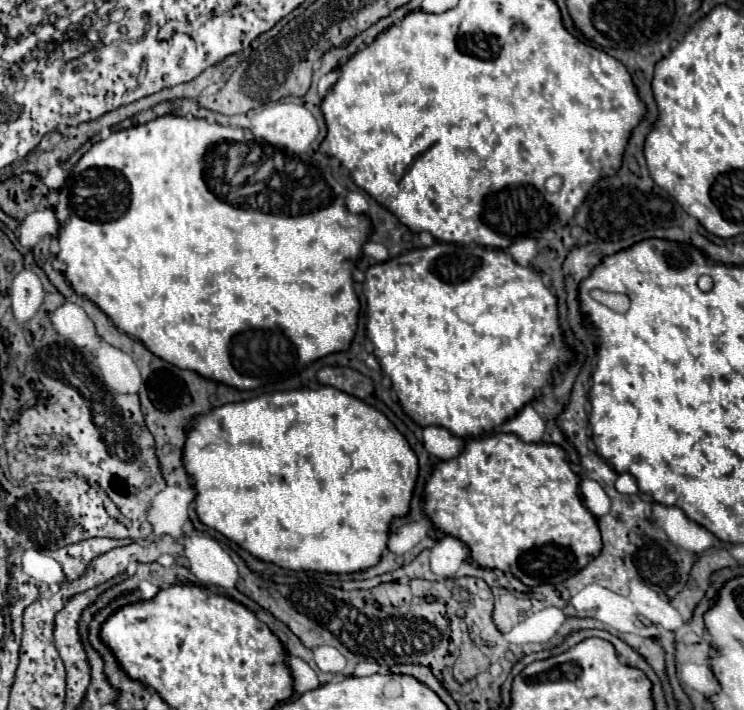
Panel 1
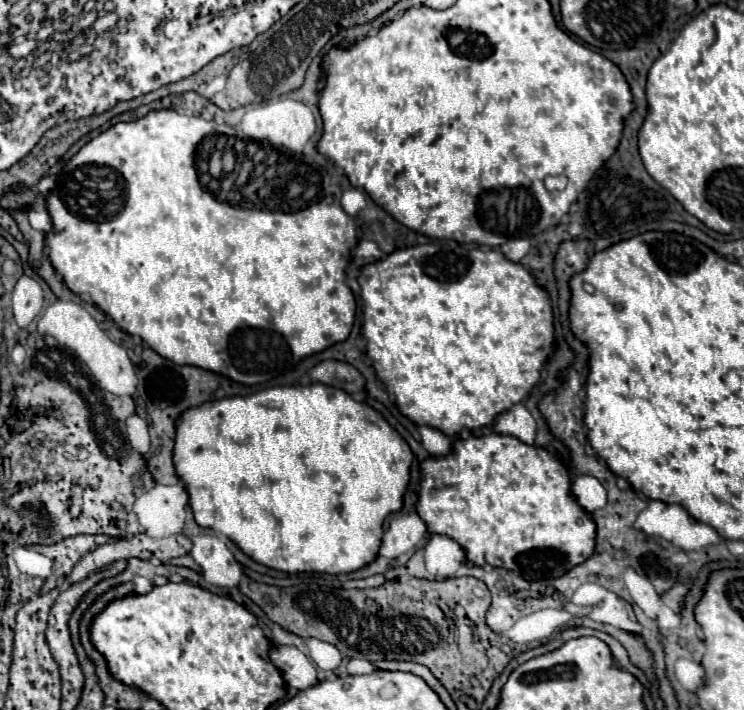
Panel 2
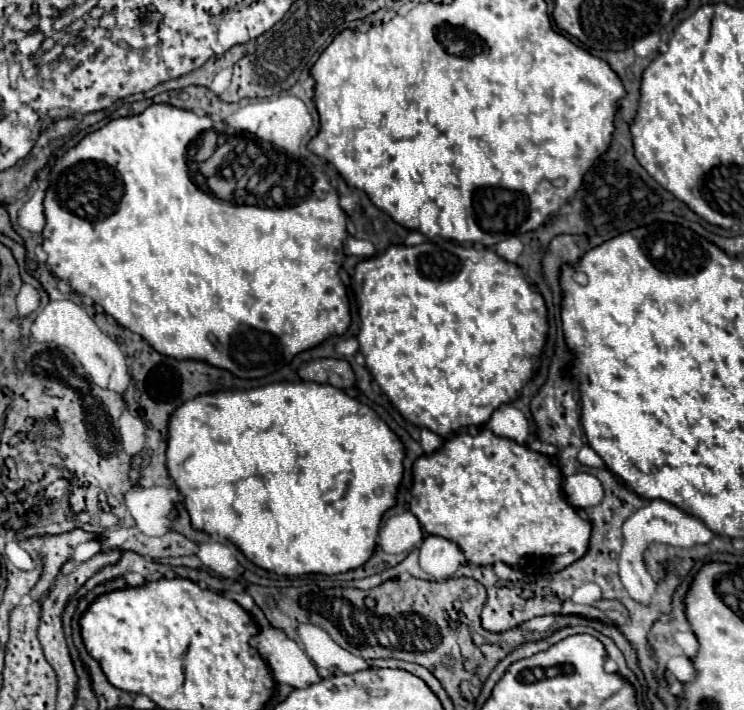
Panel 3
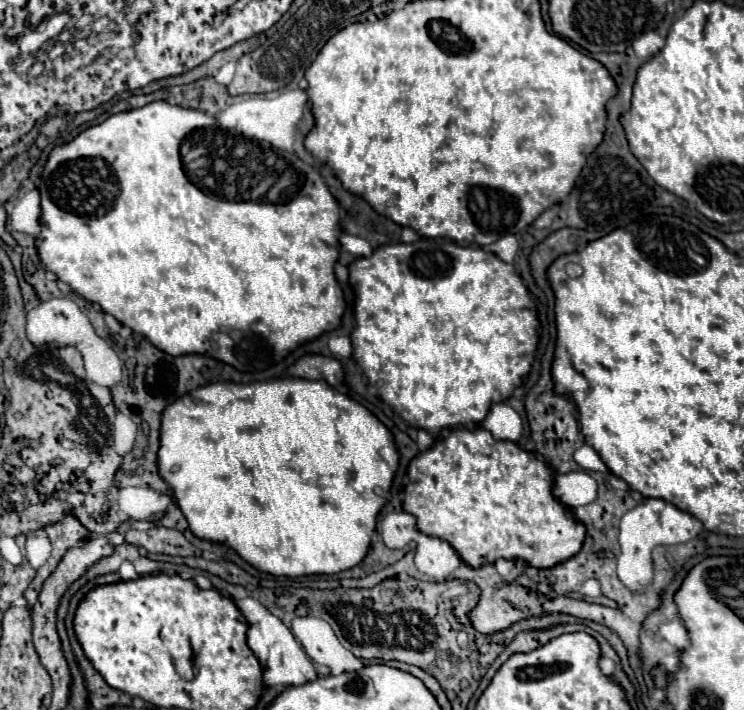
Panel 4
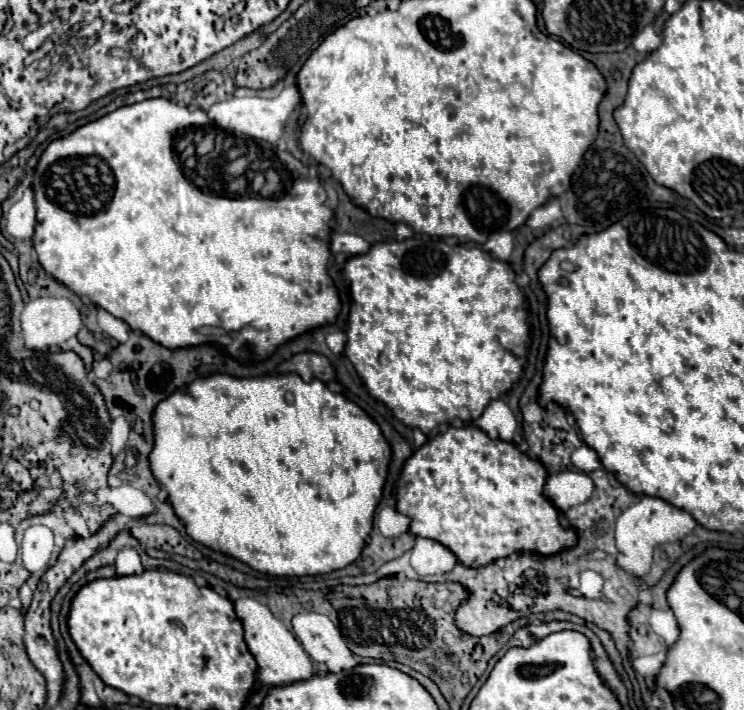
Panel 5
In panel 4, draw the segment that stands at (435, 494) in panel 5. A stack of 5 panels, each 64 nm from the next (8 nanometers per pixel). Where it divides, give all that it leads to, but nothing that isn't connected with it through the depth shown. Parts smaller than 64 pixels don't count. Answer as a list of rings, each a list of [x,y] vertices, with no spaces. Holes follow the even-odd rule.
[[[458,428],[450,430],[448,436],[436,438],[428,450],[414,456],[408,464],[408,480],[402,510],[416,516],[416,528],[422,534],[446,540],[460,554],[462,562],[472,568],[492,564],[498,558],[550,568],[572,558],[582,548],[586,528],[552,494],[554,474],[548,464],[536,458],[536,454],[522,450],[516,442],[494,440],[484,428]]]

